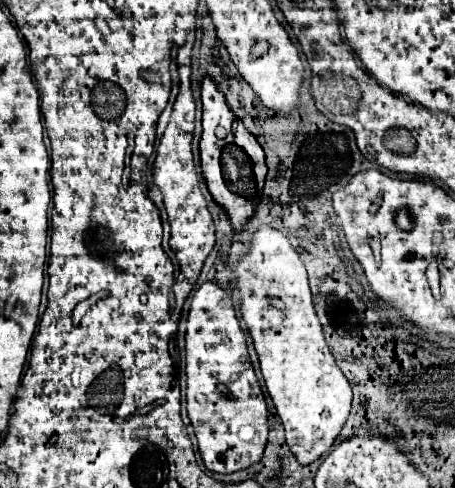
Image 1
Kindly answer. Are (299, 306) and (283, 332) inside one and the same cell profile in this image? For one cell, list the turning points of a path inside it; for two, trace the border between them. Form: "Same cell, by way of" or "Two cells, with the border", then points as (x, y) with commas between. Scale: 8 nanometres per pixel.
Same cell, by way of (287, 332)

